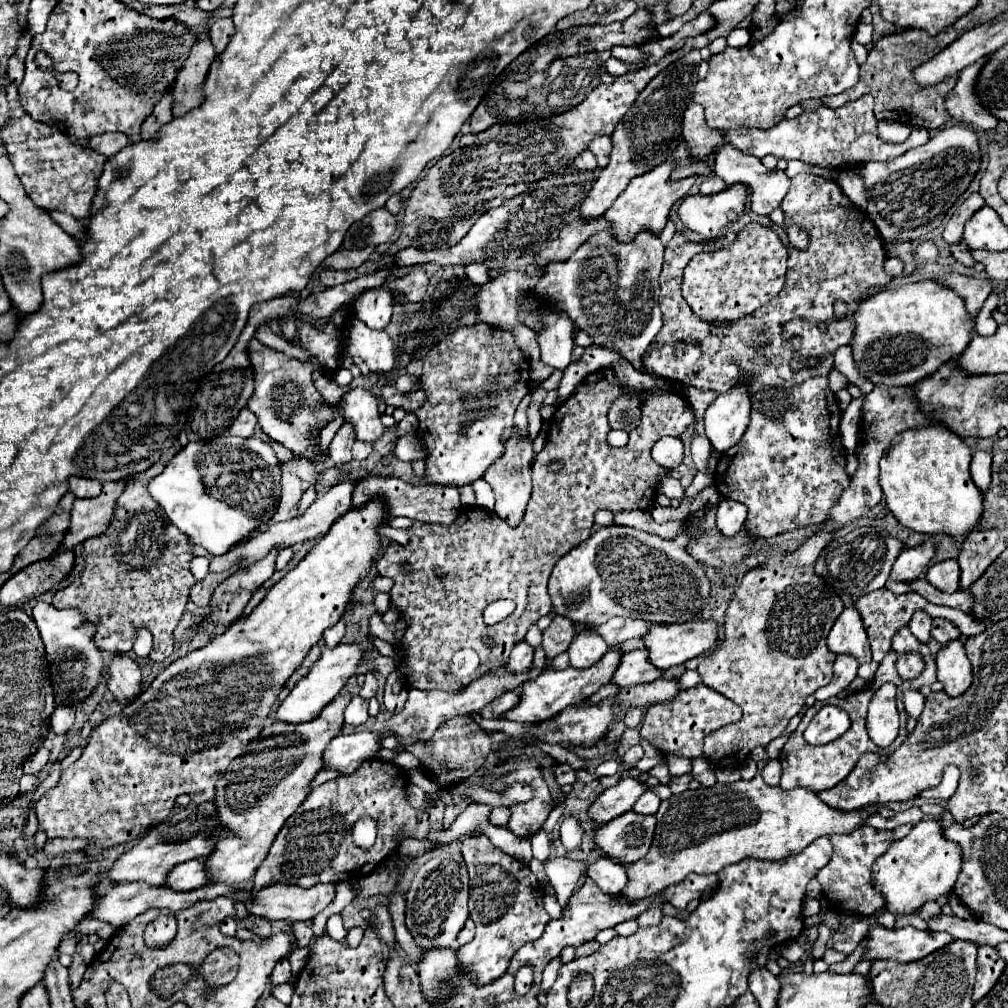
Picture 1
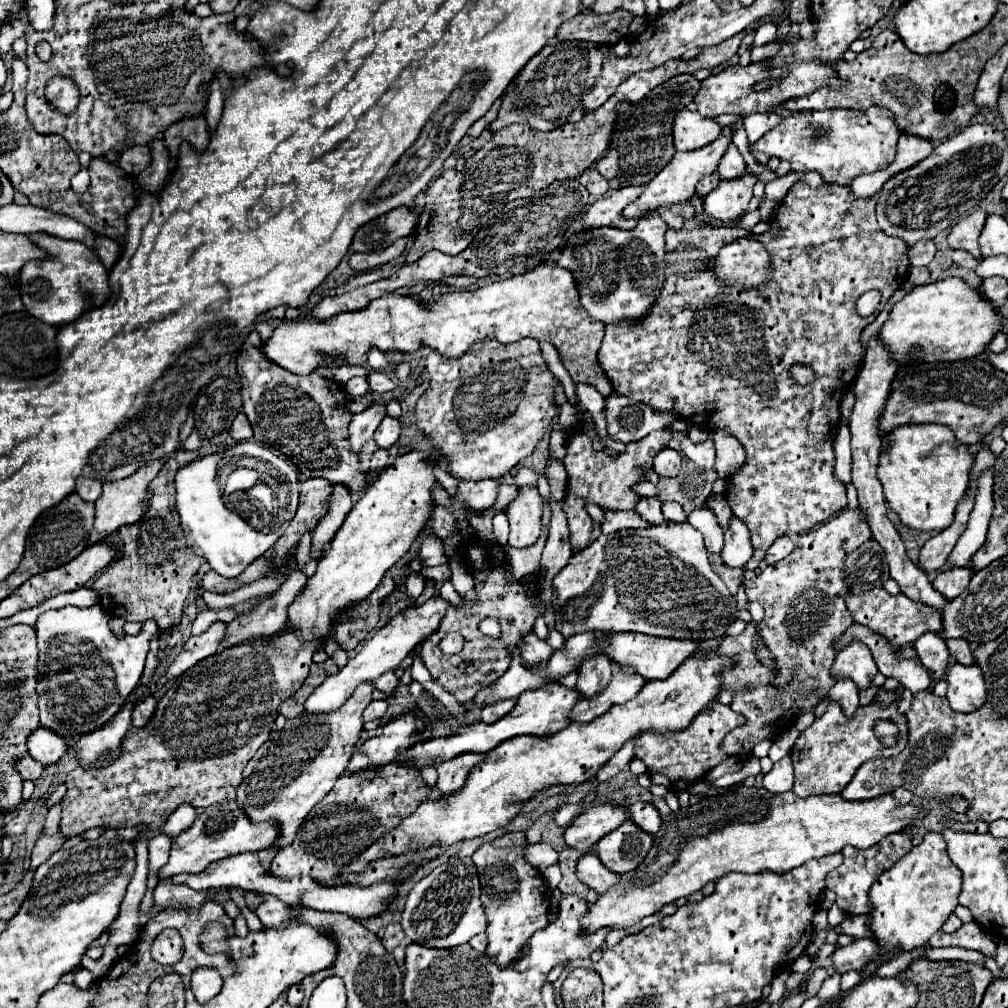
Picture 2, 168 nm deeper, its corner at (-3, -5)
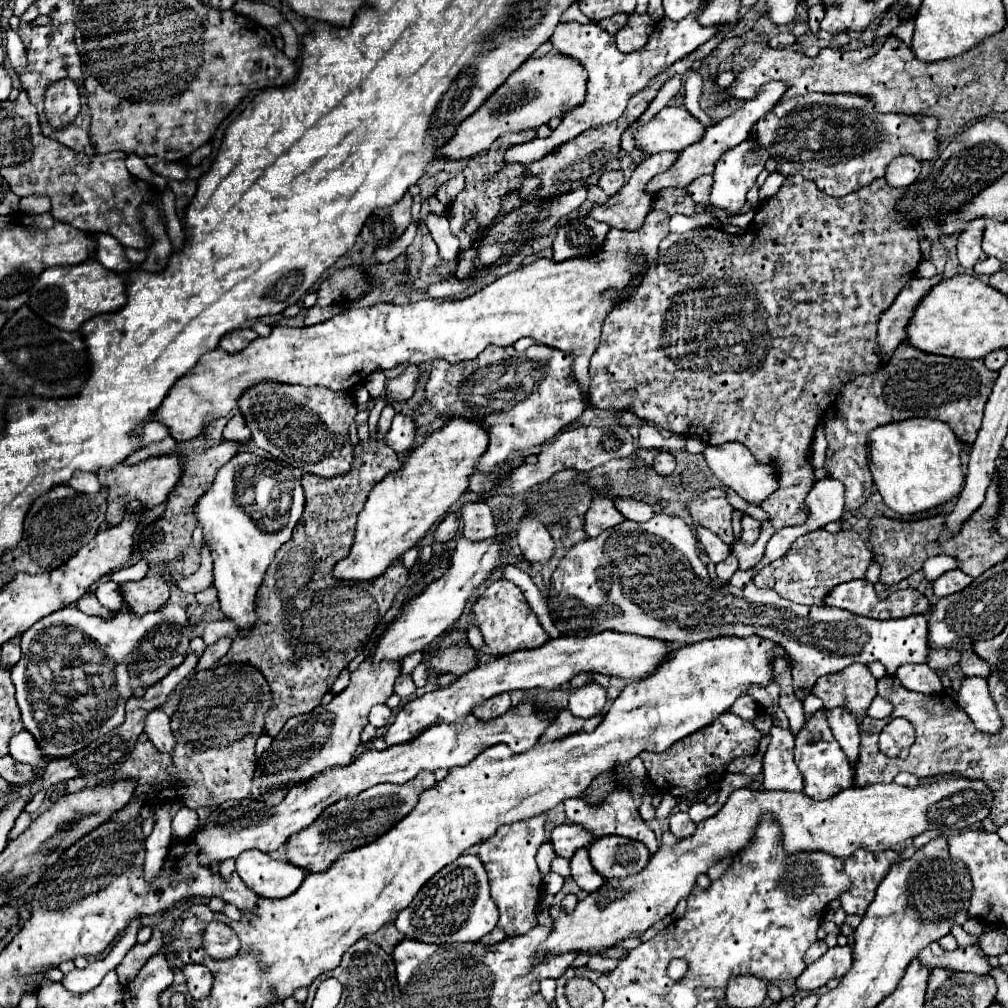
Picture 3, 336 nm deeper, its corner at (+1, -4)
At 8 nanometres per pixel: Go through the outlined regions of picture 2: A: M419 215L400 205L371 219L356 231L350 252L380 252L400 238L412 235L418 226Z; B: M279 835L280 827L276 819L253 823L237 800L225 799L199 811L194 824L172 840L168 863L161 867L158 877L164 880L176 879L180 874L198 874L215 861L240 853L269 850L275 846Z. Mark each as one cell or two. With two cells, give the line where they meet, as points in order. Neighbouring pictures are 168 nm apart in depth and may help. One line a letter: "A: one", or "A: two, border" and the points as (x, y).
A: one
B: one

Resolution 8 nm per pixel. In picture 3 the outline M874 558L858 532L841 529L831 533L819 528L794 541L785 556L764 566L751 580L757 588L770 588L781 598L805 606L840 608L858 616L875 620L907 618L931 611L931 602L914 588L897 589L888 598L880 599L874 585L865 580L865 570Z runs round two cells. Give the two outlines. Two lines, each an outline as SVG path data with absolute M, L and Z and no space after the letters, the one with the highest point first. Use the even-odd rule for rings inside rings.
M819 528L803 534L794 541L785 556L764 566L751 580L757 588L770 588L781 598L805 606L824 607L825 595L832 588L854 579L865 579L865 570L874 558L858 532L841 529L831 533Z
M854 579L838 584L825 595L824 603L830 607L840 608L858 616L864 616L875 620L890 620L907 618L916 614L927 614L931 611L931 602L923 592L914 588L897 589L890 593L888 598L880 599L874 591L874 585L865 579Z

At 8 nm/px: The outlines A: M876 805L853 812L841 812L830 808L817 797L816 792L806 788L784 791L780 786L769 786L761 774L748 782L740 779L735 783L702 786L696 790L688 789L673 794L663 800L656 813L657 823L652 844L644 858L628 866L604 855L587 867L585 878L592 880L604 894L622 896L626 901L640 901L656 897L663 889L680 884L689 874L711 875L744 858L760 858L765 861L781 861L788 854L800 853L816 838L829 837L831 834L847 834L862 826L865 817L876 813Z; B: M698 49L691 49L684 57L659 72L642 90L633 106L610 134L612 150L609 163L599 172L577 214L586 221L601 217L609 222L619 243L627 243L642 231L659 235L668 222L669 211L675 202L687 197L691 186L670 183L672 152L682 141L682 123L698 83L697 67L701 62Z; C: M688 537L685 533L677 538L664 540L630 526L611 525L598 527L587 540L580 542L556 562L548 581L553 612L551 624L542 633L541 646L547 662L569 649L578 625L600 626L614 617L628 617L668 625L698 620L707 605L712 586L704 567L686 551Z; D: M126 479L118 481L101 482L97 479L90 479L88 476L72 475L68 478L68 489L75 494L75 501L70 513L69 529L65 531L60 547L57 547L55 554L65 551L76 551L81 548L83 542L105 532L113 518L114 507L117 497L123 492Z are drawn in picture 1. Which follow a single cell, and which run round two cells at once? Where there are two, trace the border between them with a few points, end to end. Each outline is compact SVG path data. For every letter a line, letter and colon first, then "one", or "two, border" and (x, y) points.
A: two, border (627, 866), (625, 873), (628, 882), (620, 894)
B: two, border (670, 159), (668, 158), (648, 172), (636, 175), (612, 201), (602, 214), (603, 216)
C: two, border (553, 612), (565, 615), (577, 625)
D: two, border (102, 483), (101, 491), (95, 497), (76, 498)

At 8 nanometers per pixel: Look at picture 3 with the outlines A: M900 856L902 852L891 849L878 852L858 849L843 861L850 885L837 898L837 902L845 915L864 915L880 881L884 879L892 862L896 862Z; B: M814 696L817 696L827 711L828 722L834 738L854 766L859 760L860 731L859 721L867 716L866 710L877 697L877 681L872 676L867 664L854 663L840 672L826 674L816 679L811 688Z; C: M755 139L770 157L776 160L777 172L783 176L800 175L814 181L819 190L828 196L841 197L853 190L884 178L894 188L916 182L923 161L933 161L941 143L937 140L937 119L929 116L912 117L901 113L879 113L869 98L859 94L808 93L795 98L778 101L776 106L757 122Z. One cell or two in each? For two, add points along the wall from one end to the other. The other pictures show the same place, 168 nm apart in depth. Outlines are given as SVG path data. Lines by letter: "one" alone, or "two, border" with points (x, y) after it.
A: one
B: two, border (826, 710), (831, 707), (841, 706), (859, 720)
C: two, border (922, 161), (910, 154), (898, 154), (885, 166), (883, 177)

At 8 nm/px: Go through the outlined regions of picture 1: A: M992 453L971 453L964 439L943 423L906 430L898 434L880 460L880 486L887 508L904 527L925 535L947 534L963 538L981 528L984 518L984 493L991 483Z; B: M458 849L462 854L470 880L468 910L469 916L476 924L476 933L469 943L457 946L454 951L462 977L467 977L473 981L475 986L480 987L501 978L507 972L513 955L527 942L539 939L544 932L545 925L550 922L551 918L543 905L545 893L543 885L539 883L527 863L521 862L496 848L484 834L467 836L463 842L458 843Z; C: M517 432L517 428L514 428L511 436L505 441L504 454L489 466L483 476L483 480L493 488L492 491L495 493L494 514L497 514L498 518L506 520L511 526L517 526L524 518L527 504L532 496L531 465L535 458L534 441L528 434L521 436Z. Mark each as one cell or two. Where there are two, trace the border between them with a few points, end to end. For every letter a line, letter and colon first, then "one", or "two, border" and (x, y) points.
A: two, border (972, 453), (969, 462), (970, 478), (983, 493)
B: one
C: one

